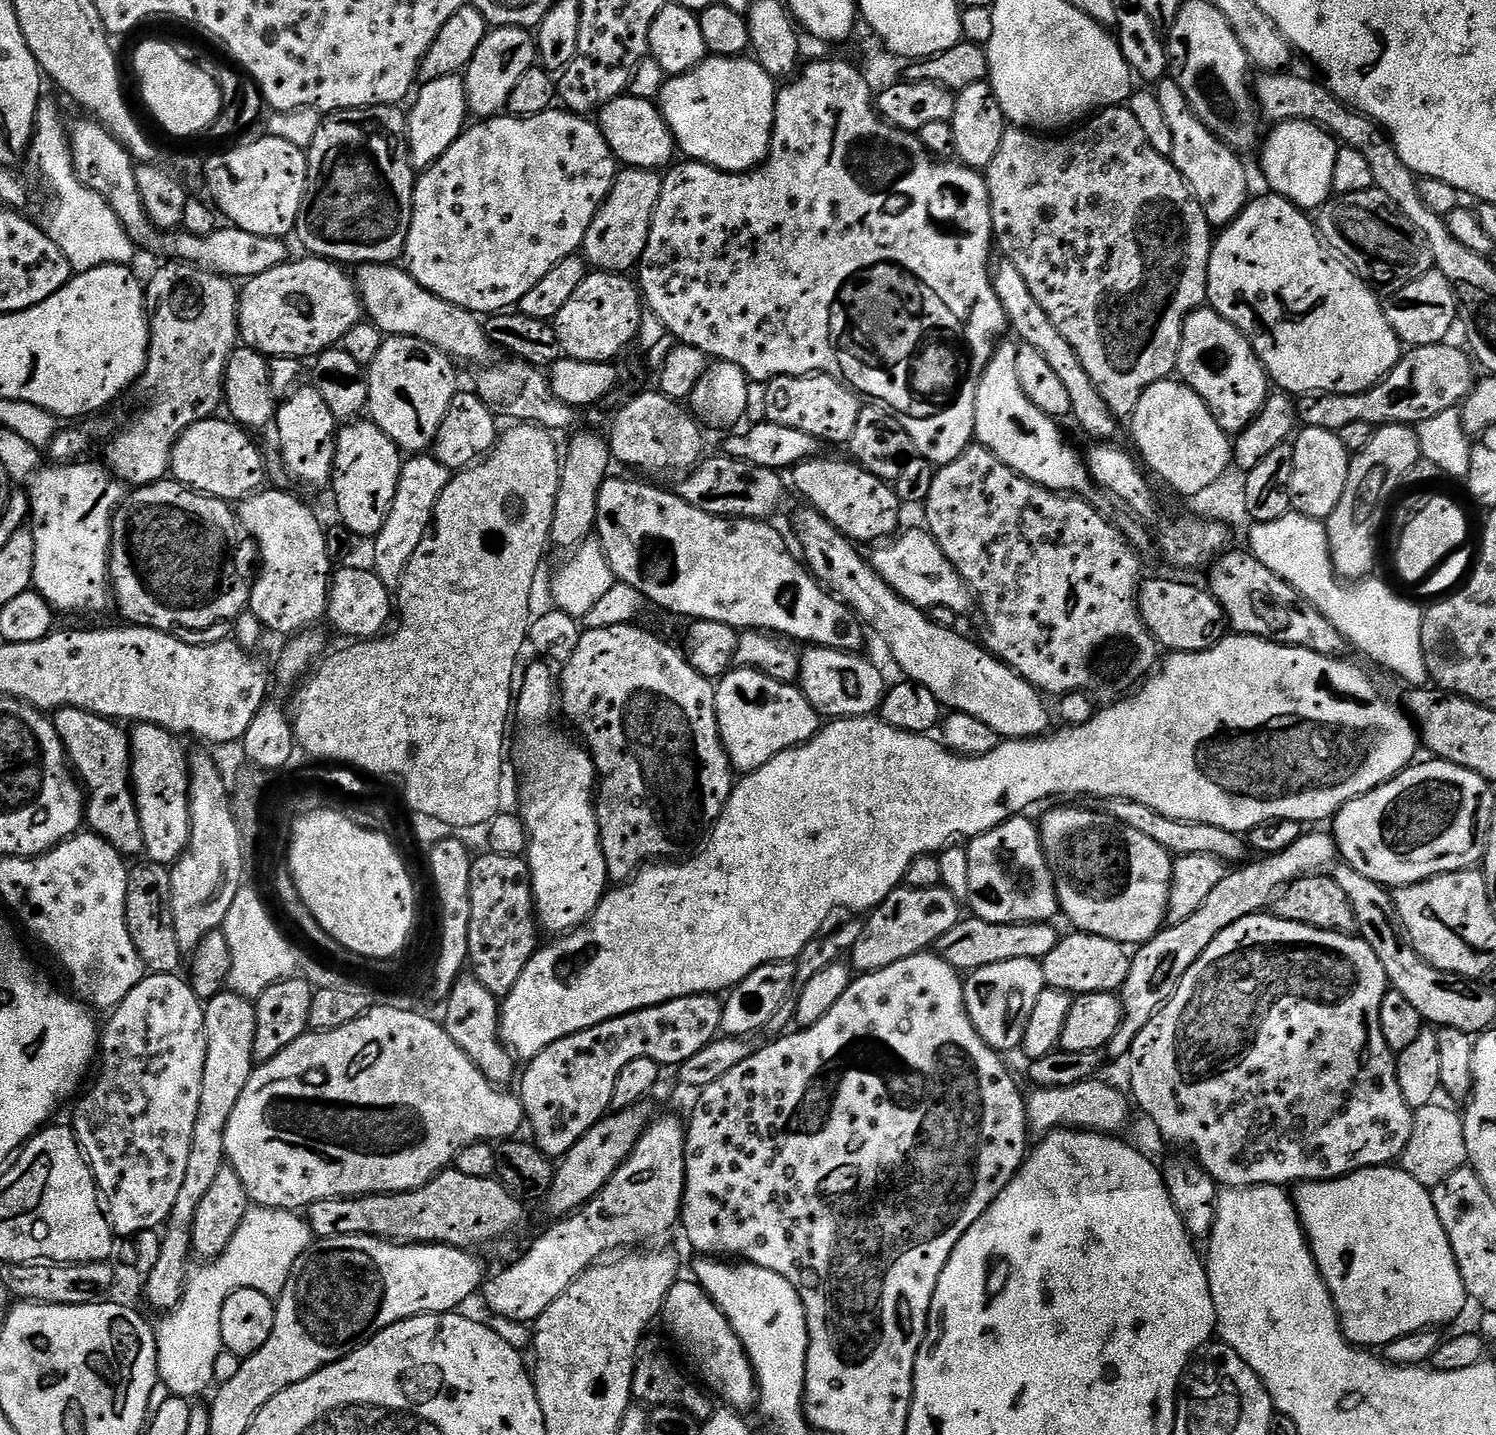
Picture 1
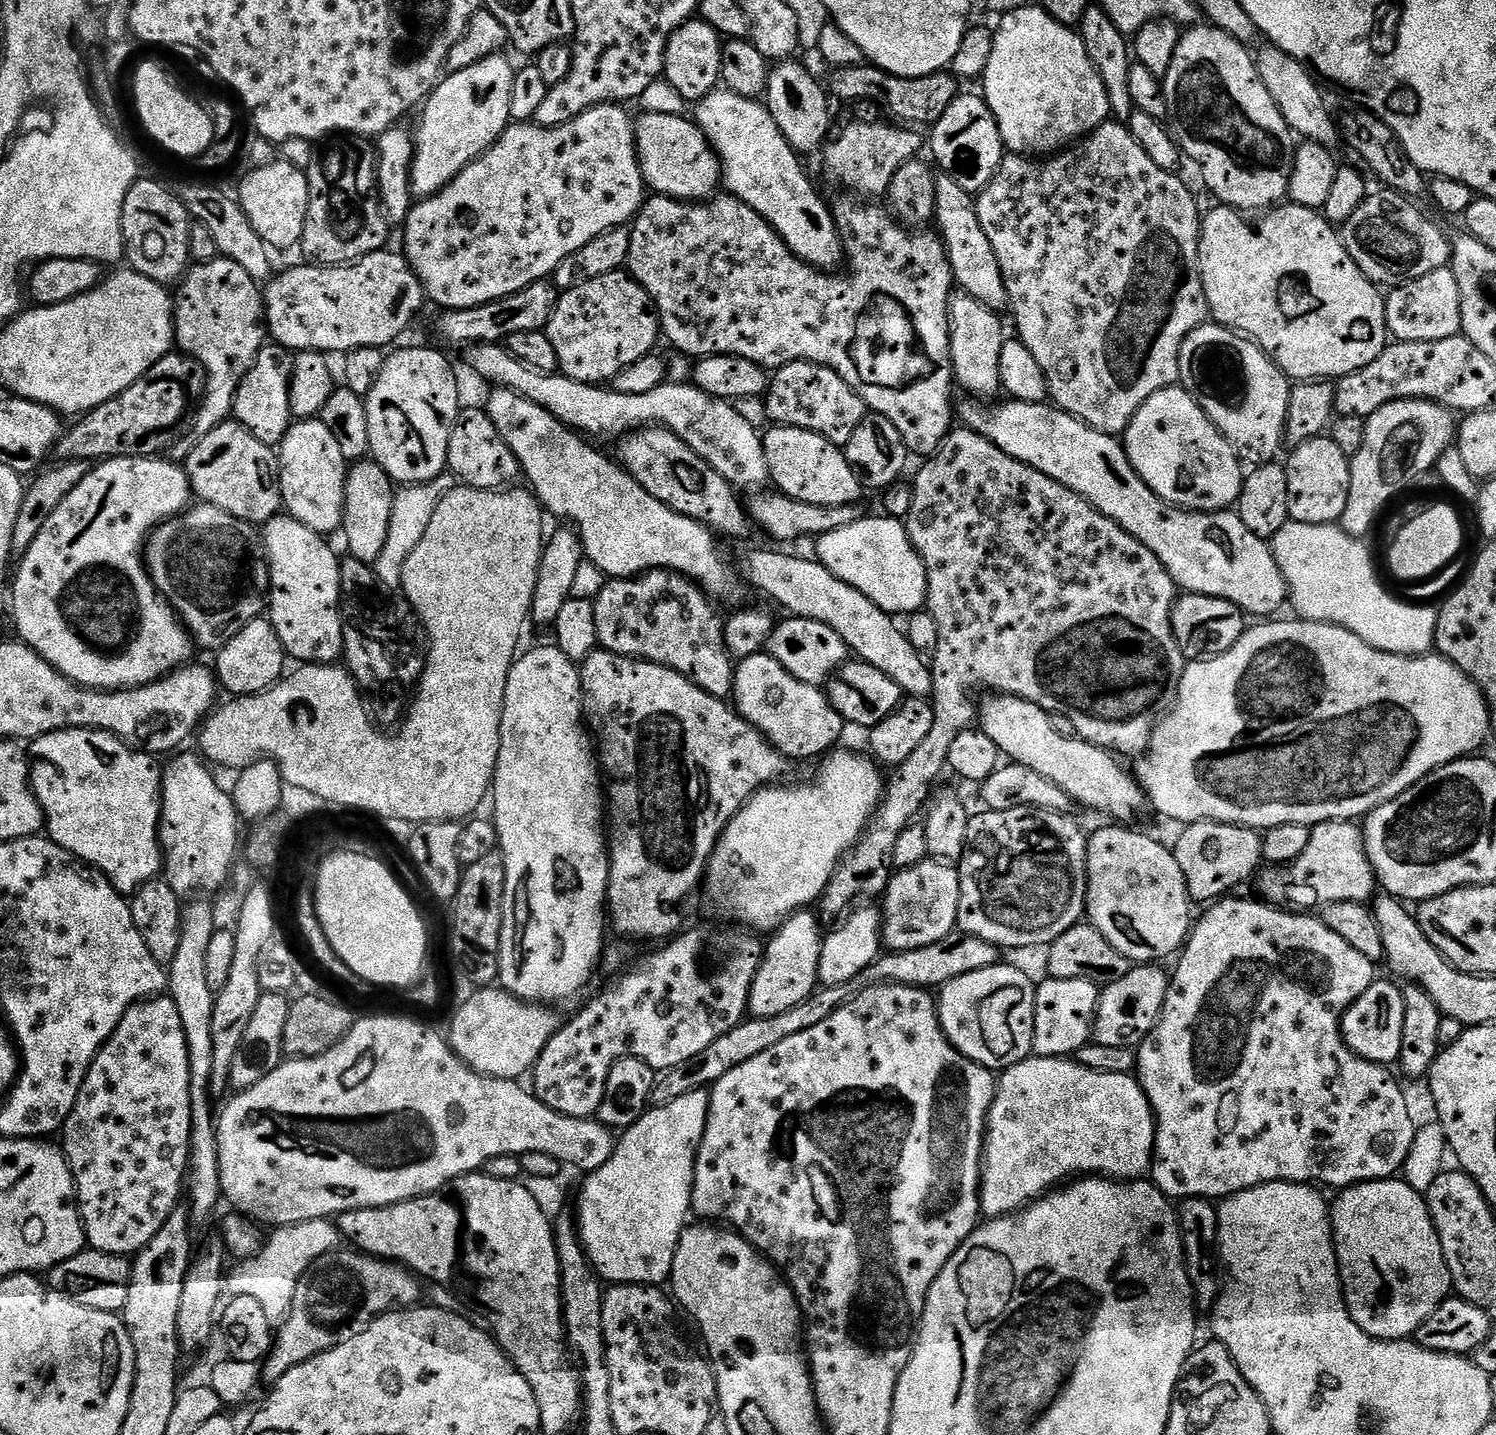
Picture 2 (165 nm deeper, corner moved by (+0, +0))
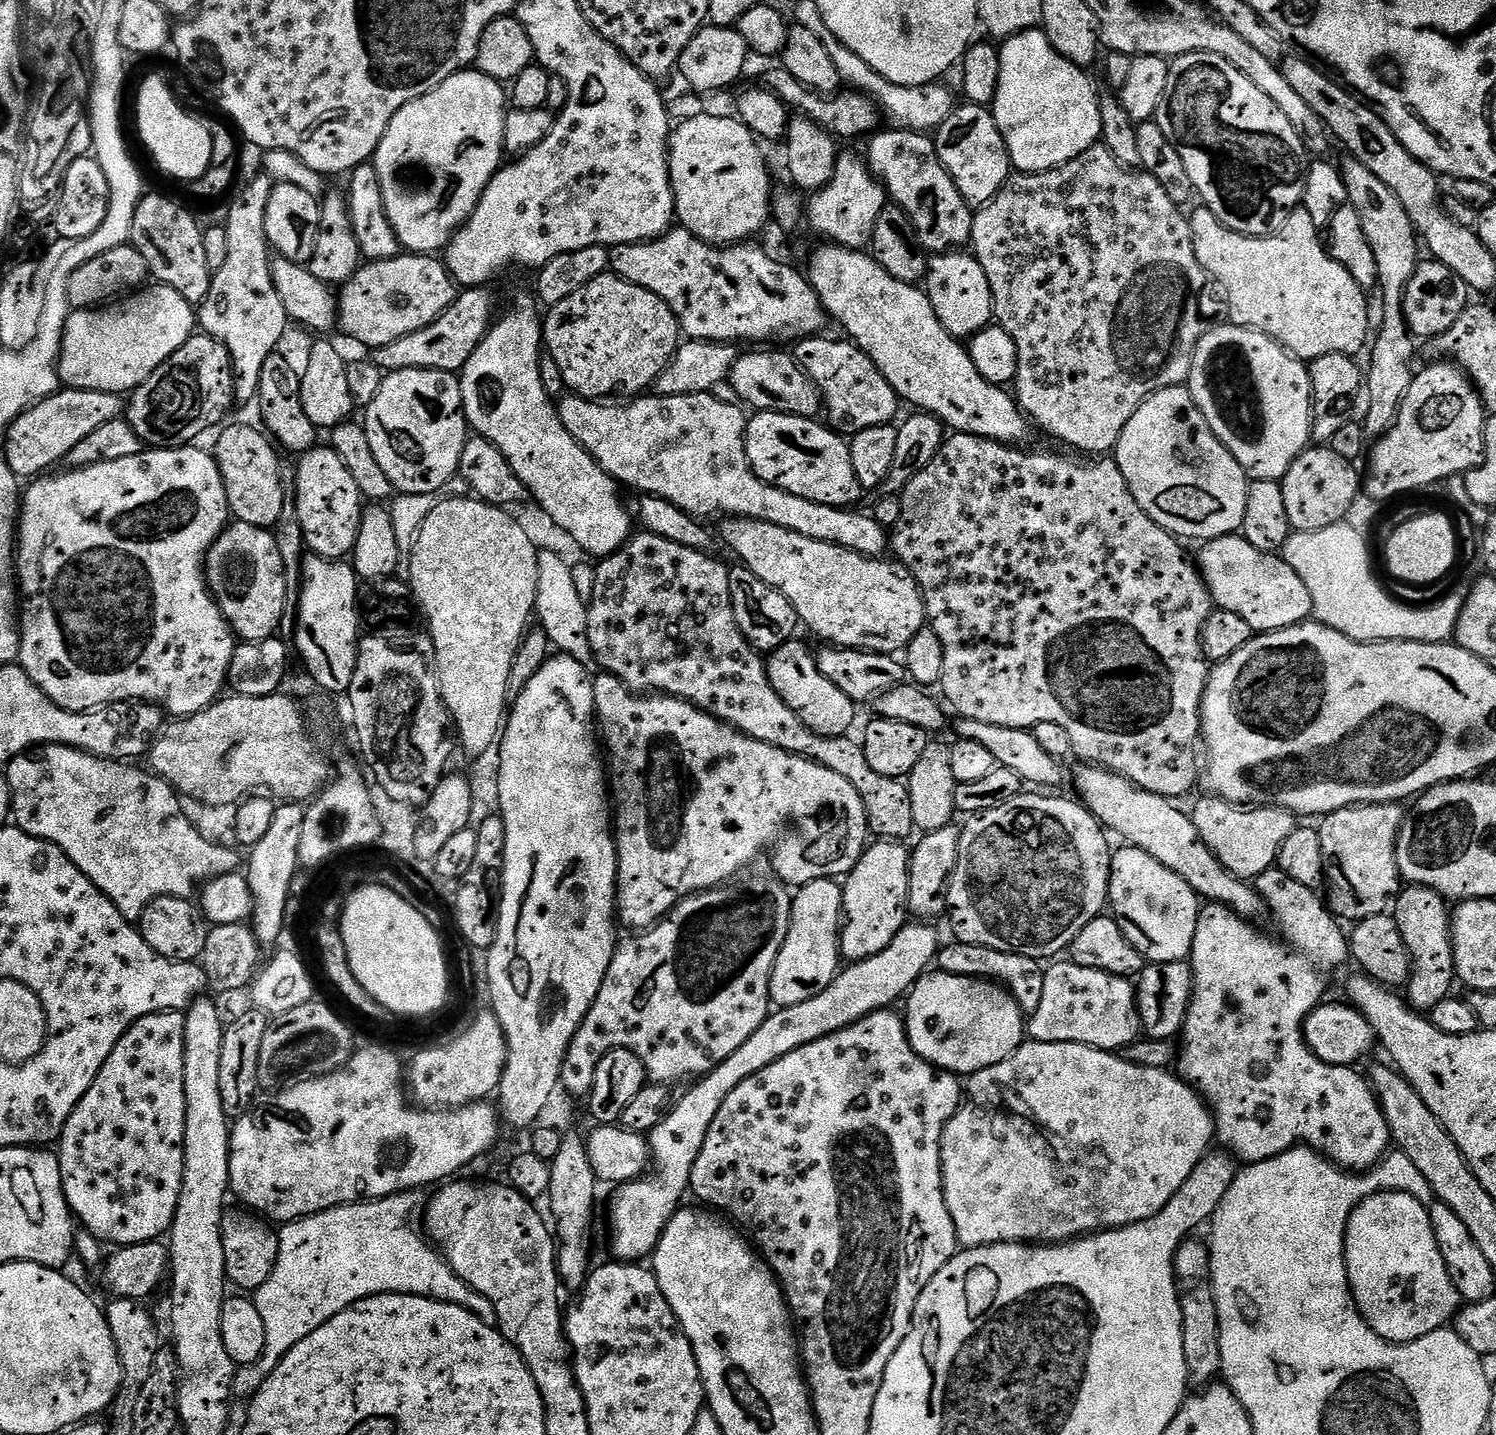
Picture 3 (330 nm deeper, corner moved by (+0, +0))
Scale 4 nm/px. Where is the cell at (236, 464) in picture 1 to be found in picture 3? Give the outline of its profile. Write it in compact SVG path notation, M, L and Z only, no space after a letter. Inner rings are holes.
M248 424L230 425L217 438L214 455L222 474L222 482L226 486L229 513L236 520L246 522L250 526L272 530L282 518L282 506L286 499L286 493L284 493L284 484L280 481L280 458L276 454L276 452L278 453L277 445L259 427L257 428L251 428Z

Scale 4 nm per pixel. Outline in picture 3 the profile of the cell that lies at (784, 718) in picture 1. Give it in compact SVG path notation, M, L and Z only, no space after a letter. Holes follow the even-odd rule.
M800 638L790 639L771 652L766 663L770 686L778 690L778 698L782 698L782 702L786 702L786 706L790 706L790 710L794 710L794 714L798 714L798 718L802 718L802 722L814 730L814 734L847 737L851 733L848 731L856 720L857 704L846 698L846 694L842 694L842 690L838 690L838 686L834 686L834 682L830 682L822 670L818 670L814 652Z

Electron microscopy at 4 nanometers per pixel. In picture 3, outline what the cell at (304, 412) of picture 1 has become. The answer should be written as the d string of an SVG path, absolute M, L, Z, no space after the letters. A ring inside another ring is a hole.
M317 446L303 453L296 464L296 517L302 526L307 551L327 560L351 557L358 542L362 497L350 470L331 446Z

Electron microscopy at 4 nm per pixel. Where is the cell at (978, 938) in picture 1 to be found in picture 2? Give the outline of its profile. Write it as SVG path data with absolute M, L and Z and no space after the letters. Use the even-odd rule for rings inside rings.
M965 932L942 938L942 942L934 942L930 946L922 946L918 950L905 952L888 952L877 956L876 961L858 978L850 978L850 982L842 982L842 986L820 986L811 992L805 1000L798 1002L798 1006L790 1006L790 1010L782 1014L774 1014L774 1018L746 1018L734 1030L722 1034L702 1054L694 1054L690 1062L682 1062L682 1066L669 1068L657 1079L652 1091L652 1104L674 1102L674 1098L682 1098L682 1094L690 1094L699 1088L707 1089L718 1082L722 1074L730 1074L734 1066L742 1066L742 1062L750 1062L757 1054L770 1050L770 1046L778 1046L785 1038L793 1034L802 1034L802 1030L810 1030L818 1026L818 1022L826 1022L834 1010L838 1010L847 1000L853 1000L864 988L873 988L879 984L901 984L911 988L936 990L948 984L954 978L962 978L962 974L974 974L974 970L986 970L990 966L1001 963L1001 949L995 948L990 942L980 938L967 936Z

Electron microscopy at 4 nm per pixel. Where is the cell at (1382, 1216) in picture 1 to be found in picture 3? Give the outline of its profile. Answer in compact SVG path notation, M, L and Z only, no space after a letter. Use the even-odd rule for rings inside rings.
M1375 1192L1355 1208L1344 1235L1344 1265L1362 1318L1392 1344L1409 1344L1451 1325L1462 1307L1442 1262L1428 1208L1409 1192Z

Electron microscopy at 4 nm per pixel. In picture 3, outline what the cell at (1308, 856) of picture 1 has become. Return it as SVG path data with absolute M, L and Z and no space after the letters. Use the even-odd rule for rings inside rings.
M1399 803L1357 804L1355 808L1330 812L1319 821L1324 879L1329 887L1326 900L1333 916L1344 922L1355 922L1389 911L1402 888L1396 843L1405 815Z

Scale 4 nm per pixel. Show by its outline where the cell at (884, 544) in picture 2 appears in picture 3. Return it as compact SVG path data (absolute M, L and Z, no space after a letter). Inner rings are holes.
M706 392L689 396L644 394L631 402L624 402L621 408L611 408L608 404L611 403L568 394L559 401L558 411L562 426L566 426L572 437L598 462L598 466L602 466L602 470L606 470L606 474L610 474L625 489L637 488L637 493L664 499L695 518L716 516L770 522L774 526L794 530L794 534L806 534L806 538L837 544L873 558L883 557L889 551L889 533L872 514L863 516L856 512L860 510L831 508L810 502L759 480L748 464L748 455L744 449L744 408L727 405L715 394Z

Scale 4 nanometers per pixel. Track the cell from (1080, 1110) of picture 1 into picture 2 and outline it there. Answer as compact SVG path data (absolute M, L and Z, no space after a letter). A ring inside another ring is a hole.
M1038 1056L1016 1064L1013 1068L1005 1068L999 1073L996 1086L996 1097L988 1111L988 1126L984 1133L984 1158L980 1170L980 1210L985 1217L1011 1216L1020 1211L1029 1202L1041 1199L1057 1186L1071 1181L1073 1178L1086 1176L1103 1176L1109 1180L1131 1182L1139 1180L1151 1169L1152 1151L1156 1141L1156 1115L1152 1113L1150 1102L1142 1090L1139 1080L1132 1074L1098 1074L1098 1070L1090 1070L1077 1064L1075 1059L1058 1056Z

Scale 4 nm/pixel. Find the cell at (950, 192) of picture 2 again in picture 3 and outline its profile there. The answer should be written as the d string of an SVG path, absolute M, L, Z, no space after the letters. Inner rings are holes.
M877 131L867 141L866 163L872 175L883 183L887 199L908 215L925 253L943 254L963 249L972 238L974 209L958 194L954 178L942 166L935 139L923 132L884 131Z

